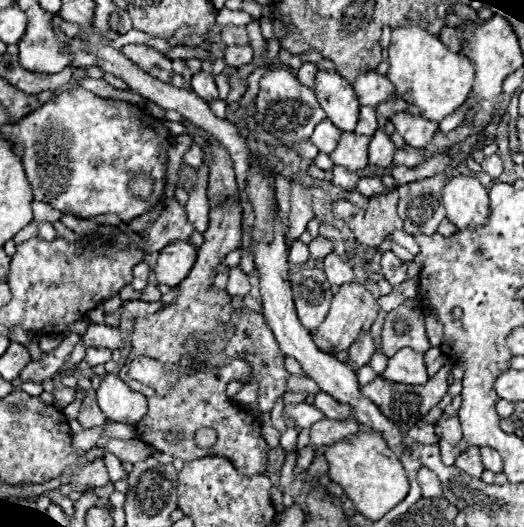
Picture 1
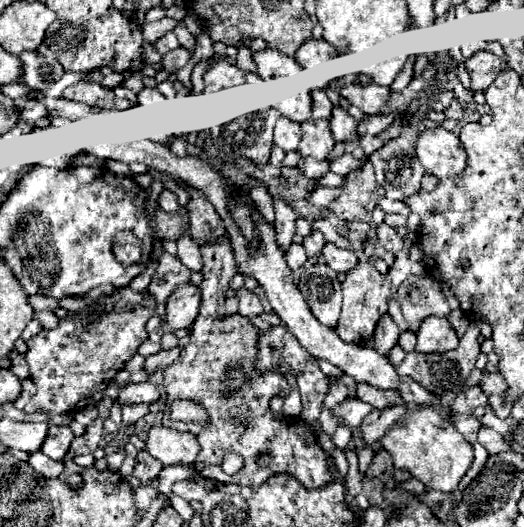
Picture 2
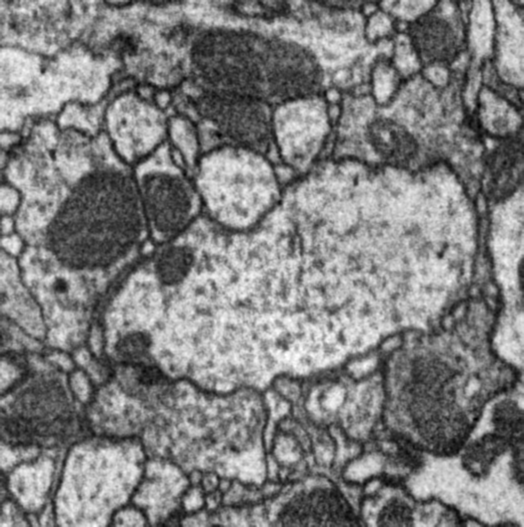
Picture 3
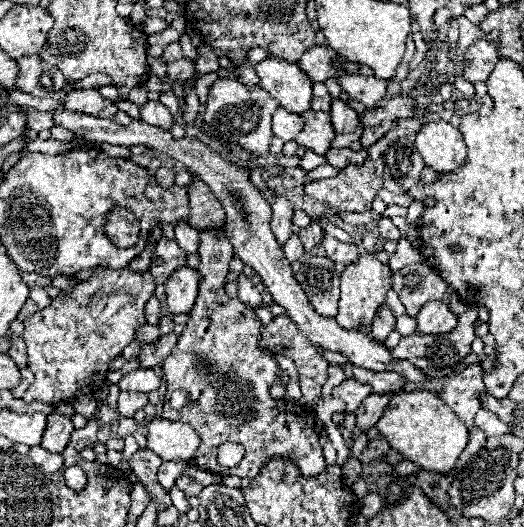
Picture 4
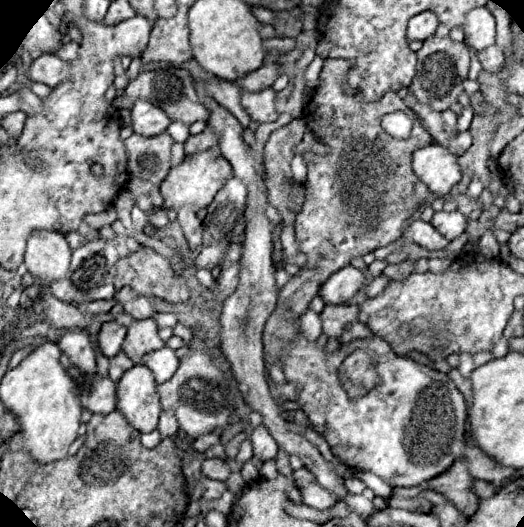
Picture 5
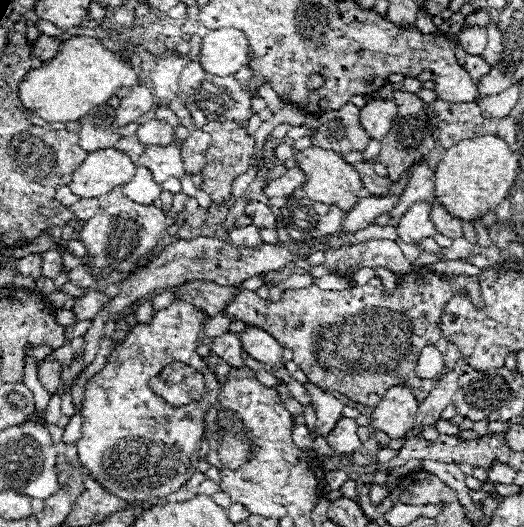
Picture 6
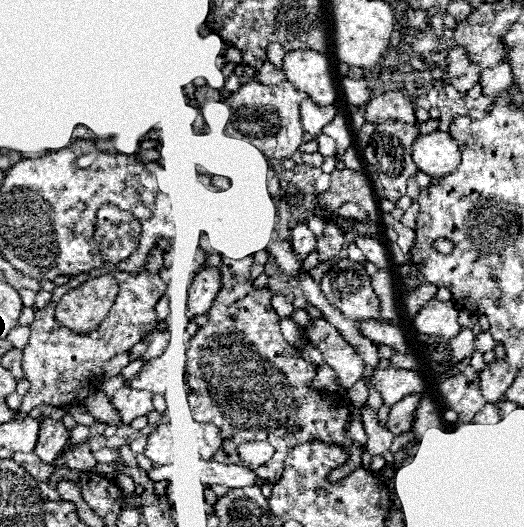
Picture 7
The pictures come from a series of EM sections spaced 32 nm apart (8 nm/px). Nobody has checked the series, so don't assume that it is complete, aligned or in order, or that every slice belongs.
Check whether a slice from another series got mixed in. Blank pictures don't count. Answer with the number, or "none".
3

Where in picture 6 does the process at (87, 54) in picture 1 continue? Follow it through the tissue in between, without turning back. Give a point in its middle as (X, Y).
(53, 410)

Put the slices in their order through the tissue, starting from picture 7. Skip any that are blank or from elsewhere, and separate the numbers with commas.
7, 6, 5, 4, 2, 1

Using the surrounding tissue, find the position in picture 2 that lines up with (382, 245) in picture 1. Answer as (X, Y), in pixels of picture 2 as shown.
(373, 217)

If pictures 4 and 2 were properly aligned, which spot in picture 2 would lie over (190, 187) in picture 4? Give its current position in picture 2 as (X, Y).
(194, 207)

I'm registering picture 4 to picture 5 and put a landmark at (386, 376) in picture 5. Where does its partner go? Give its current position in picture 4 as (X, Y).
(96, 242)

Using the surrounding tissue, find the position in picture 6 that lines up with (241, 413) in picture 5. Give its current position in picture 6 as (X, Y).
(112, 278)

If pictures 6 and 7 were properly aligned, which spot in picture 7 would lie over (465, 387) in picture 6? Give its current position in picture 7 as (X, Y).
(247, 494)

